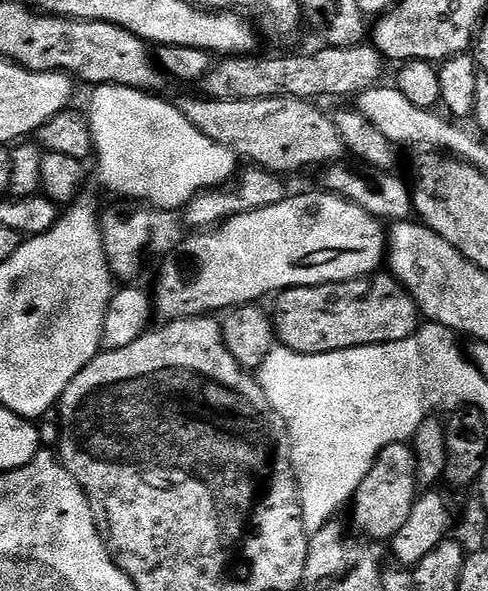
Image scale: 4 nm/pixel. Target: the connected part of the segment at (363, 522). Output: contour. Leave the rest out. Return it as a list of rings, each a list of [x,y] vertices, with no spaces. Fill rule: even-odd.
[[[396,444],[387,446],[377,456],[373,469],[363,478],[357,492],[353,495],[351,509],[353,508],[353,524],[365,536],[373,540],[390,538],[403,527],[407,517],[411,514],[411,506],[419,489],[416,485],[415,460],[409,444]]]

